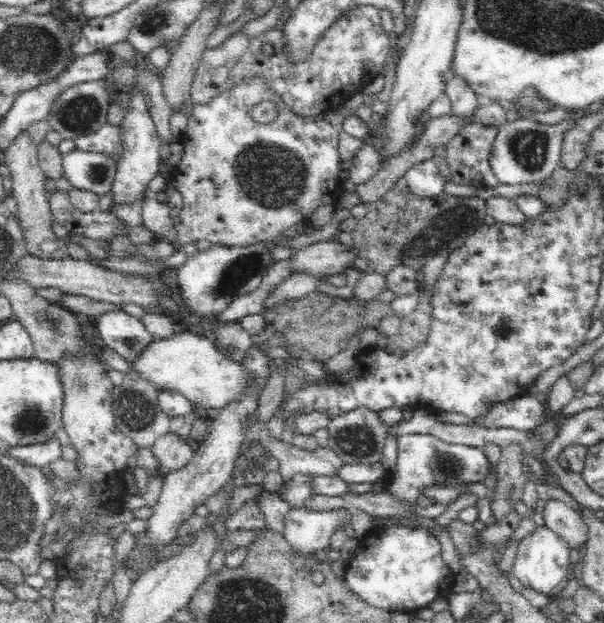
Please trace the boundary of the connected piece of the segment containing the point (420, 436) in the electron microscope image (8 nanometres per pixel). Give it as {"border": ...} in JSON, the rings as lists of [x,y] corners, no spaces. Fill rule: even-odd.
{"border":[[[410,433],[397,435],[398,461],[396,469],[398,475],[385,475],[383,489],[387,489],[397,499],[416,501],[422,487],[430,485],[444,485],[457,487],[461,483],[482,481],[488,475],[489,459],[483,449],[462,444],[452,445],[436,436],[424,433]]]}

